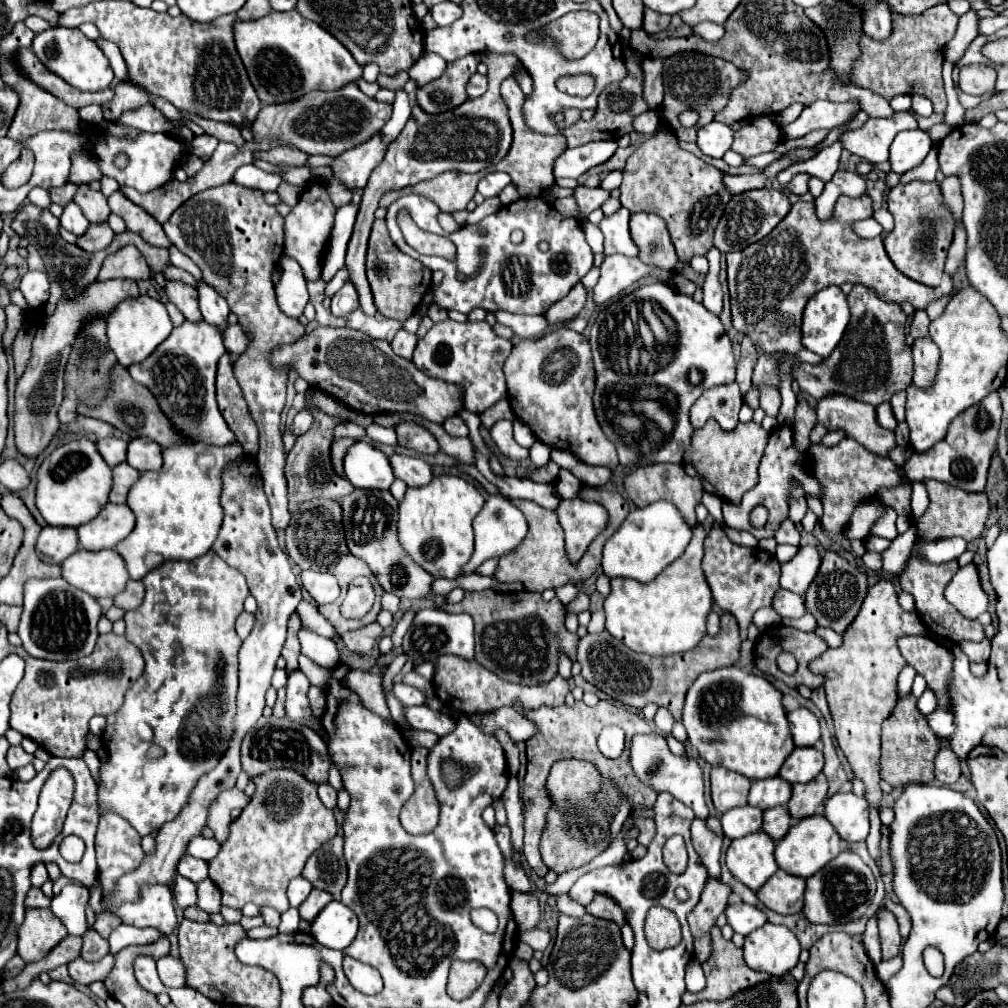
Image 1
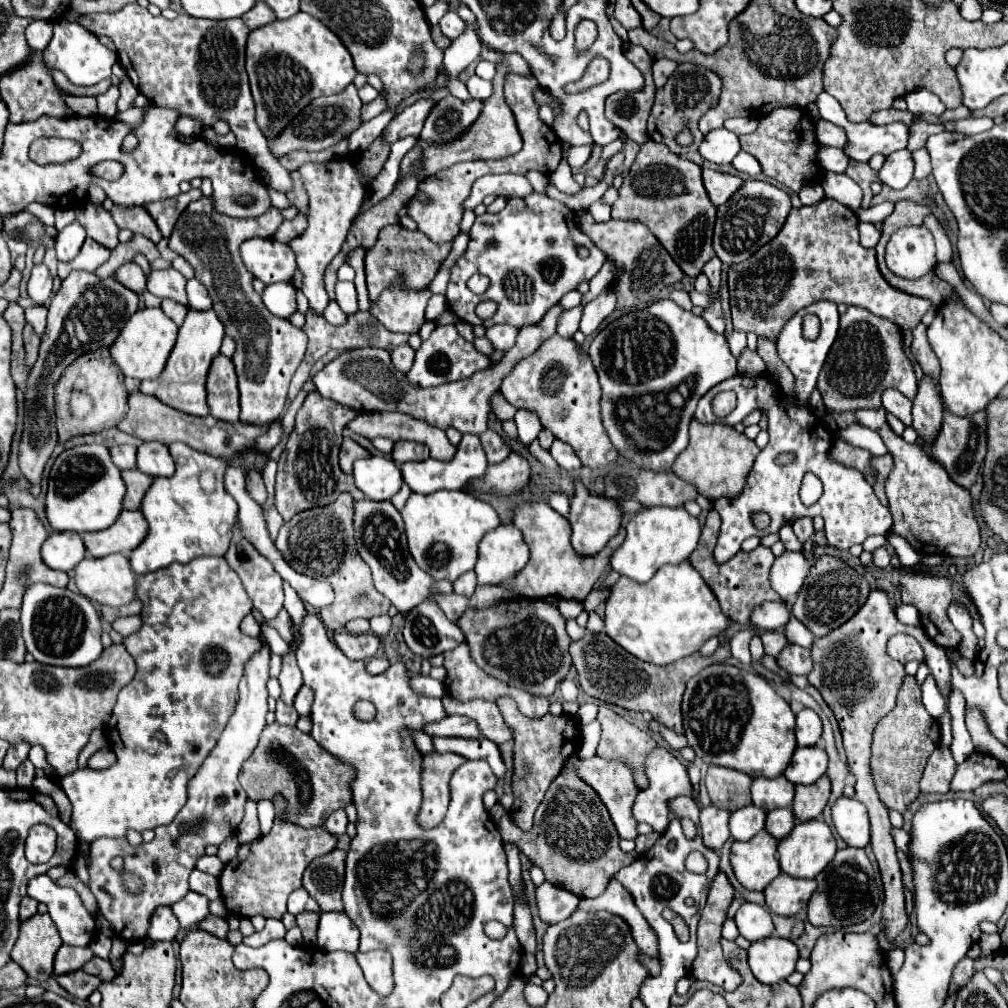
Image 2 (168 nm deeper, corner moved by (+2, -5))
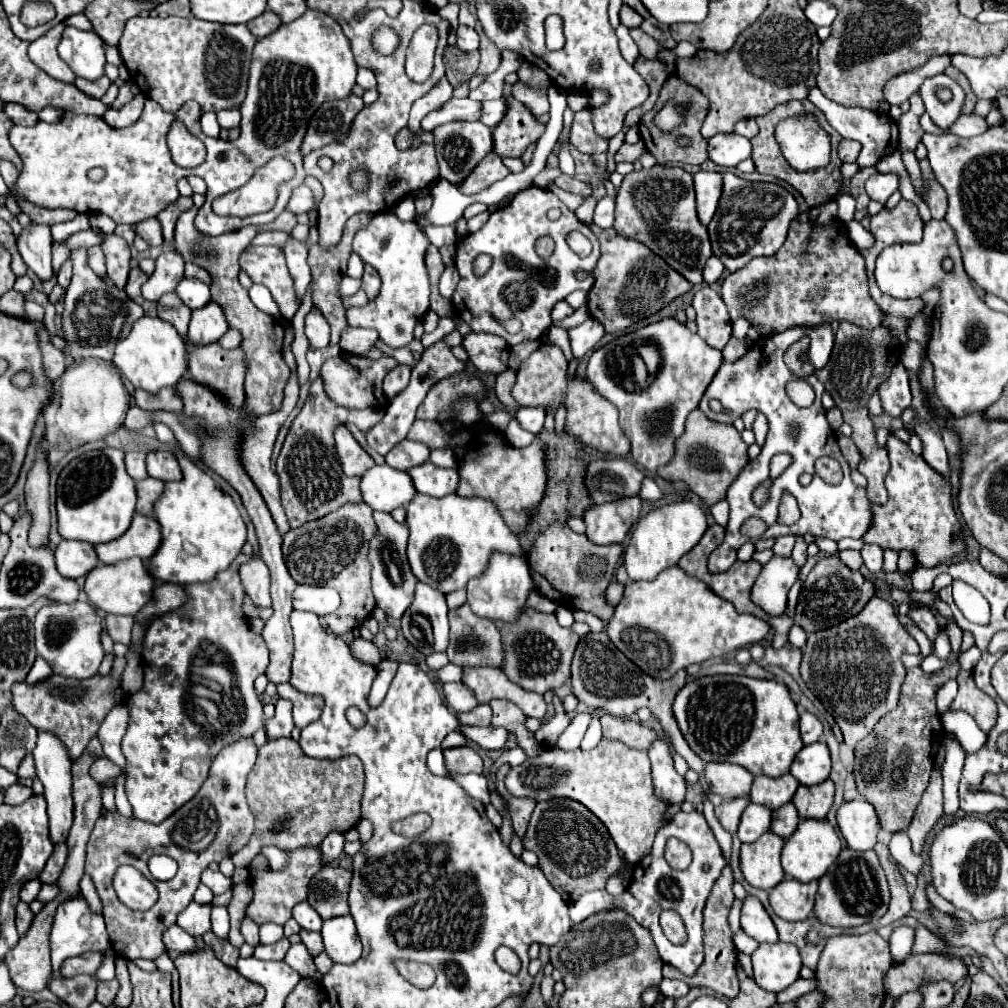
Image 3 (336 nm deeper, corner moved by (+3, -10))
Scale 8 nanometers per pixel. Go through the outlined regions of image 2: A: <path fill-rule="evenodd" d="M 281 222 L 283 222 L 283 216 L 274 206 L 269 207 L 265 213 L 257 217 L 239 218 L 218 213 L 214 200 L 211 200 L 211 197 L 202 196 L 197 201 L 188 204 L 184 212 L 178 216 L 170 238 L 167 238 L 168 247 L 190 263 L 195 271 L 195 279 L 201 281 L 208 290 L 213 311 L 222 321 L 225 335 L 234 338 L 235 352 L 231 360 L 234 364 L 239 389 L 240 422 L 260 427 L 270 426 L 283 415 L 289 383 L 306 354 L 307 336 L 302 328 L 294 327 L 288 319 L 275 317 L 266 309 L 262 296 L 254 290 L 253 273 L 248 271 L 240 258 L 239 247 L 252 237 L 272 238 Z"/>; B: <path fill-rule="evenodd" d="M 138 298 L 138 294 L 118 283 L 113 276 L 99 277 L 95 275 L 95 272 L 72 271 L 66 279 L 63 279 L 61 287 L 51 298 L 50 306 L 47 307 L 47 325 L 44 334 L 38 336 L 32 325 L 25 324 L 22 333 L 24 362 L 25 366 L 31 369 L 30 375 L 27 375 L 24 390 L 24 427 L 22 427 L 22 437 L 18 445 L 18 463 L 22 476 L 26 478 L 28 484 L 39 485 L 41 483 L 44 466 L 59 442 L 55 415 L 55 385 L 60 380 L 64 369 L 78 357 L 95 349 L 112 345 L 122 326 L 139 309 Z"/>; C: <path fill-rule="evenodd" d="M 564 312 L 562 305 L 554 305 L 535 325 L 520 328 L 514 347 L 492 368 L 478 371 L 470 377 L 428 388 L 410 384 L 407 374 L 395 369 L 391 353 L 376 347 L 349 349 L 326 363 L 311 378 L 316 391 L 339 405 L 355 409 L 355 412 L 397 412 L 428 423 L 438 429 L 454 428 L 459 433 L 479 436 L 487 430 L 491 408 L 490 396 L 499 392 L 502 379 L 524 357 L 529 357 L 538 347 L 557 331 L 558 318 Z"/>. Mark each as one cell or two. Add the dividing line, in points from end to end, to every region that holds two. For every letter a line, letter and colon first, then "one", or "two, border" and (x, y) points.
A: one
B: two, border (41, 336), (36, 360), (31, 367)
C: one

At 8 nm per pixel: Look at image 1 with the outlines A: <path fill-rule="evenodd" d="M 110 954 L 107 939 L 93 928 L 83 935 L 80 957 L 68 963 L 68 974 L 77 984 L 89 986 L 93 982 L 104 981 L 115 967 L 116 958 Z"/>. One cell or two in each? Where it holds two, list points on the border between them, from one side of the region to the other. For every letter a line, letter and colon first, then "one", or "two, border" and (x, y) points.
A: two, border (109, 953), (95, 961), (87, 961), (80, 957)

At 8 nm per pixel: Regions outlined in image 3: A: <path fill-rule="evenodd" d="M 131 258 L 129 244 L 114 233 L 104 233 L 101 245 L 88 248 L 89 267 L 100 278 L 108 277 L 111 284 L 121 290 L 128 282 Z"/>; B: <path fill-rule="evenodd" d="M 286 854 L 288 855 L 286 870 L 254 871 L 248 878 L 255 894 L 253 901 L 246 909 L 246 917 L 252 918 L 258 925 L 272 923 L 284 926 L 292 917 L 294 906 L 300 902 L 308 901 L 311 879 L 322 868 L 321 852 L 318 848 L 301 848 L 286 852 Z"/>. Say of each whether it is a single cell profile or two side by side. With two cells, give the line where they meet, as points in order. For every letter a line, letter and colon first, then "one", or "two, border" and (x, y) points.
A: two, border (101, 245), (100, 247), (105, 258), (106, 276)
B: one

